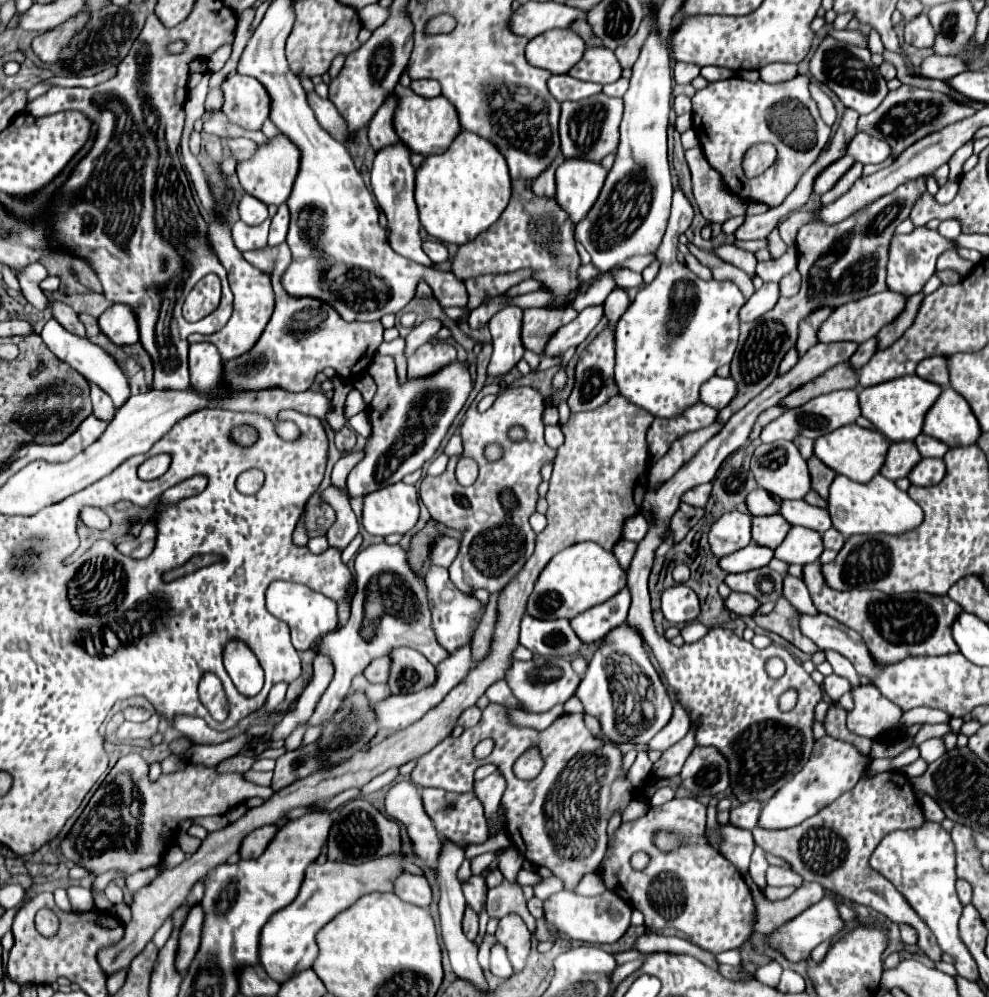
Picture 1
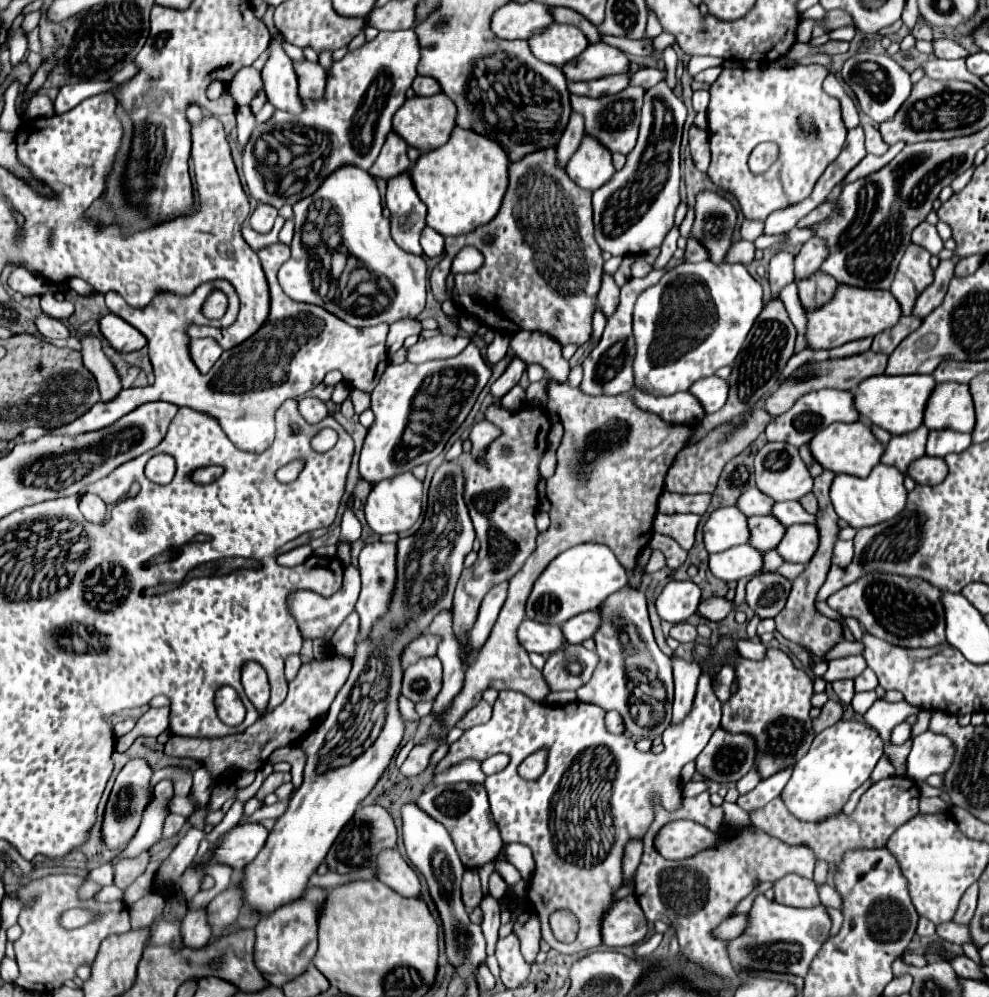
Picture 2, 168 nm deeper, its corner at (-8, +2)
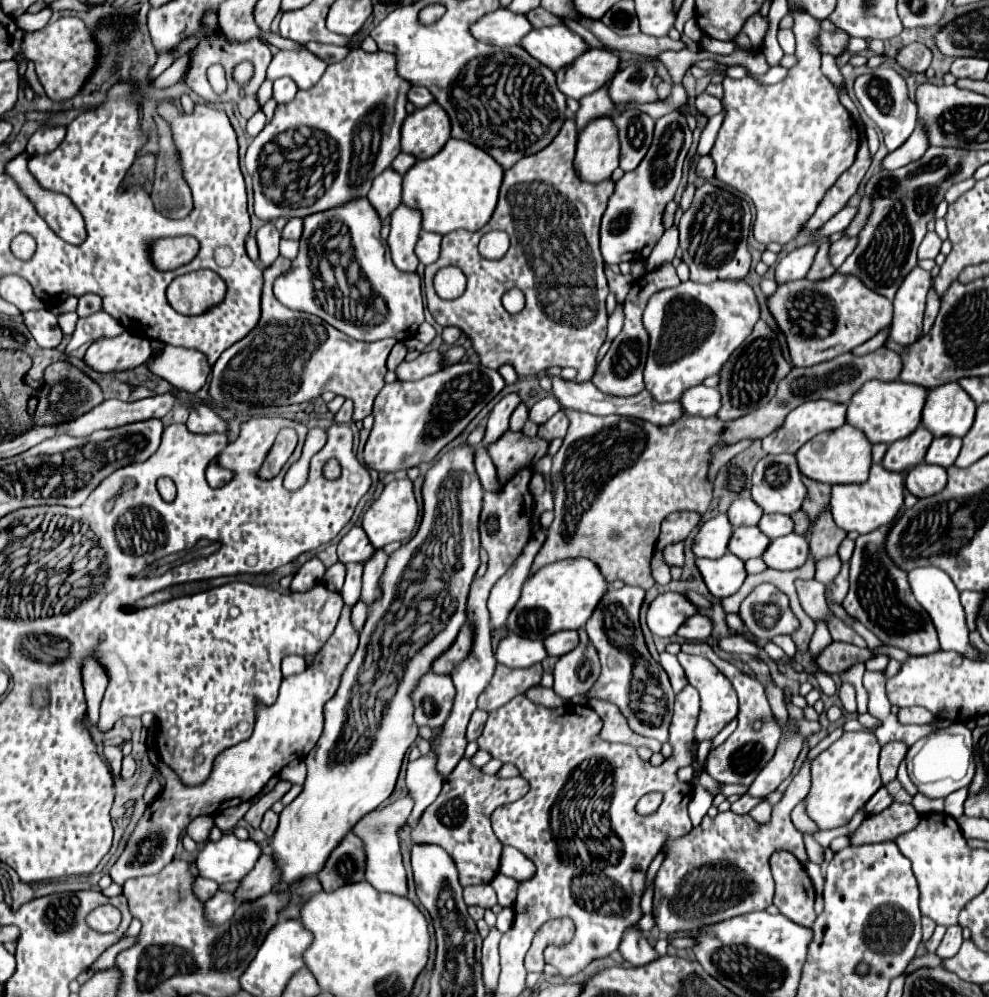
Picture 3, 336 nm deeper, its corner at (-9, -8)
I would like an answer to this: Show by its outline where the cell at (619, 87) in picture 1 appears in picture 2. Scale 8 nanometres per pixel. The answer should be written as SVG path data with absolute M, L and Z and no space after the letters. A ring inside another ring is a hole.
M646 67L646 69L640 69L640 71L636 71L636 73L632 75L632 85L640 85L640 87L650 89L650 87L658 85L664 77L666 77L664 71L654 69L654 67Z

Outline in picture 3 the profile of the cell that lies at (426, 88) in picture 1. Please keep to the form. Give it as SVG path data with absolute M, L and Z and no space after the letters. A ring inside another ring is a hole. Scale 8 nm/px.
M411 87L409 89L409 101L415 105L415 107L427 107L429 103L433 103L435 99L431 97L431 91L427 87Z

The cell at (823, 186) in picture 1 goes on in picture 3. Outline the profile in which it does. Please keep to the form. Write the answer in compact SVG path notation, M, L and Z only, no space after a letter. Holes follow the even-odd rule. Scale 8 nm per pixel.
M915 129L913 135L903 143L903 147L891 151L883 161L881 161L881 169L885 171L891 171L891 169L897 169L897 167L903 167L915 159L919 159L925 151L927 151L927 137L921 129Z

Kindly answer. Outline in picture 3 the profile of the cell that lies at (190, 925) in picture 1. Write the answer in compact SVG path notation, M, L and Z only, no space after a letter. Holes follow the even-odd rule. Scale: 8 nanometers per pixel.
M263 853L257 861L257 865L253 867L253 871L241 879L237 891L233 893L235 897L235 905L243 905L243 903L251 903L267 893L271 893L271 889L275 887L275 883L279 881L279 871L275 869L275 863L271 859L271 855Z

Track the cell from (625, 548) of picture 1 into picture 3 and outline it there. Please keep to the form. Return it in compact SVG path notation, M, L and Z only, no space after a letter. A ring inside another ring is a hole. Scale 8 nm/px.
M559 631L559 633L545 639L547 653L553 657L561 657L561 655L569 653L571 649L575 649L575 645L579 645L579 633L577 631Z

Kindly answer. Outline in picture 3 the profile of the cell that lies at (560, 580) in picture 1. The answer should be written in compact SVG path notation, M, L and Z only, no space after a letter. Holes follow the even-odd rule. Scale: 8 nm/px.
M575 557L551 563L525 581L521 599L509 613L507 627L529 639L547 639L563 629L581 629L591 619L591 613L603 599L603 593L607 593L607 587L607 579L599 573L599 567L593 561Z

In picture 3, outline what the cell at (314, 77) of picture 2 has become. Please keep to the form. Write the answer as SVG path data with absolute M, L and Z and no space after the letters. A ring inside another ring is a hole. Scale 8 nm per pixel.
M307 49L277 51L267 67L267 79L275 81L279 77L291 77L299 89L311 89L319 83L325 67L327 65Z

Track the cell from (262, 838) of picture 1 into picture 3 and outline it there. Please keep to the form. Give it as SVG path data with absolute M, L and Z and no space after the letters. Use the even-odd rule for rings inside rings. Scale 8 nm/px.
M225 833L219 841L209 841L197 855L199 875L213 879L219 885L229 881L241 881L261 855L261 847L253 839L237 839L233 833Z

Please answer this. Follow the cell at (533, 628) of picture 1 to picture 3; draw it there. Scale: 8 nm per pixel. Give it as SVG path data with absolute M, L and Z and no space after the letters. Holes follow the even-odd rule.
M509 633L497 649L497 661L511 667L511 669L519 669L519 667L531 667L535 663L541 663L547 657L547 649L543 645L543 641L535 641L535 639L527 639L527 637L519 637L515 633Z

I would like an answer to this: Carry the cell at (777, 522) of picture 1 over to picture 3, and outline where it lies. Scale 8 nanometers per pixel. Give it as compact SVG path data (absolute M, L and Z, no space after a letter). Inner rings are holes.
M739 527L733 531L733 537L729 541L729 551L747 561L751 557L761 557L763 549L767 549L769 543L771 539L763 537L763 533L759 533L757 527Z

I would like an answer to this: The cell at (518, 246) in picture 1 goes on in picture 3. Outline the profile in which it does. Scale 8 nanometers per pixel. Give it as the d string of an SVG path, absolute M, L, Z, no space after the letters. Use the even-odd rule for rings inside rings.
M567 119L559 135L543 151L523 157L511 169L505 171L501 195L491 221L481 231L453 231L441 241L441 257L425 269L425 297L427 309L431 309L433 319L447 327L457 325L469 339L481 363L491 369L499 369L503 363L511 363L519 377L537 375L553 365L575 367L579 373L575 381L589 381L595 373L597 351L605 341L607 333L607 313L605 297L609 293L607 279L603 273L603 257L599 253L599 221L607 207L607 199L613 193L613 181L591 185L581 181L573 169L573 155L577 143L577 129L573 119ZM501 229L511 237L511 247L499 261L481 259L477 243L487 231ZM443 267L459 267L467 277L467 289L459 299L445 301L435 293L433 277ZM509 289L521 289L525 293L527 305L521 313L511 315L505 311L501 297Z

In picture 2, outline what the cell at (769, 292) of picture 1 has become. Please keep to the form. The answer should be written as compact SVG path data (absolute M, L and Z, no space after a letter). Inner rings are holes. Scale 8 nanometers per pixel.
M780 251L772 257L770 269L768 269L768 279L772 293L776 295L784 285L794 281L794 253L790 251Z

